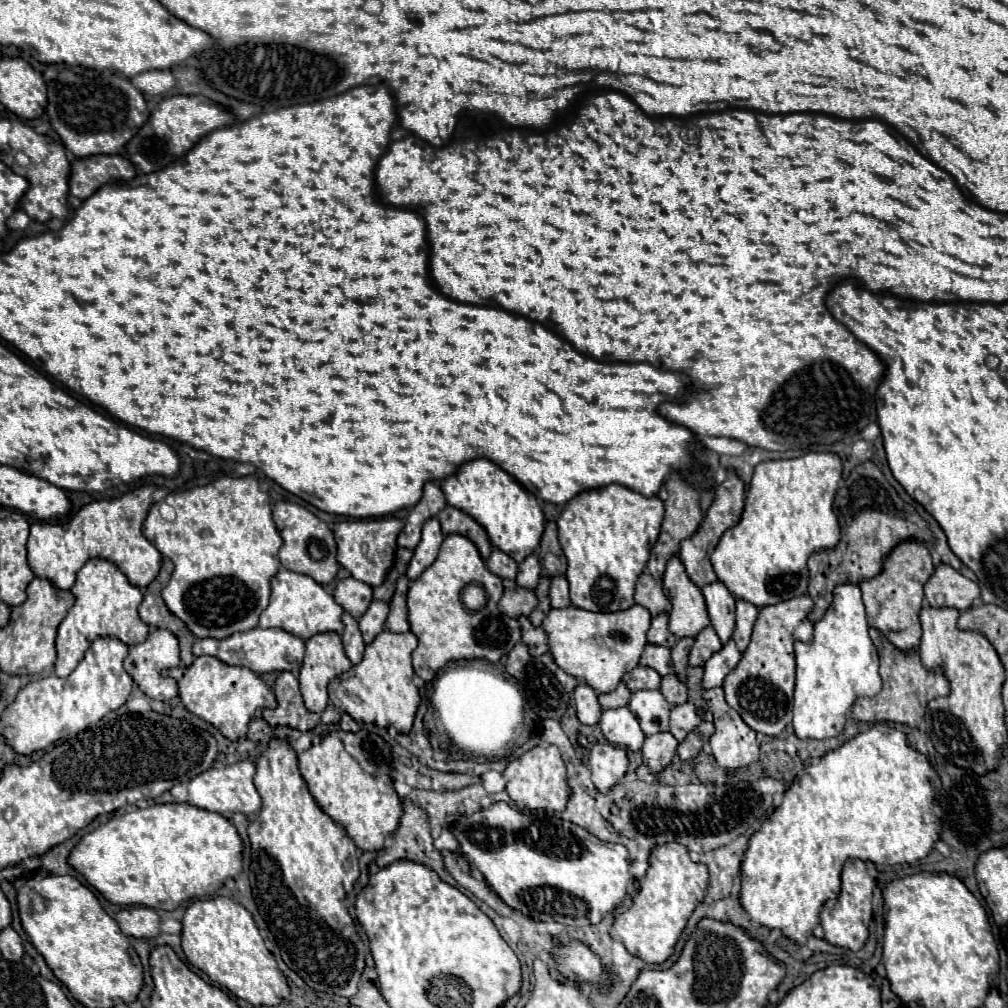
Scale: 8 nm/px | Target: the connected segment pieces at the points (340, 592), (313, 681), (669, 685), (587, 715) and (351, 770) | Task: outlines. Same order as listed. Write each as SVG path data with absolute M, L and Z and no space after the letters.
M349 576L337 584L333 598L345 612L349 612L355 620L359 620L373 600L373 588Z
M325 632L305 642L305 658L301 664L299 684L305 706L309 712L323 712L329 704L327 684L335 676L347 672L351 662L343 656L343 644L339 634Z
M675 674L665 676L661 680L661 694L667 698L667 702L671 706L679 706L687 702L687 688L683 682L679 682L679 678Z
M579 684L573 692L575 696L575 710L577 710L577 720L581 724L593 726L599 722L601 716L601 706L597 702L597 692L591 692L591 688L587 688L587 684Z
M367 728L355 734L343 730L333 732L299 754L299 772L317 806L333 822L343 826L347 836L363 852L381 850L385 838L399 828L403 804L391 788L391 778L387 776L389 766L391 746Z

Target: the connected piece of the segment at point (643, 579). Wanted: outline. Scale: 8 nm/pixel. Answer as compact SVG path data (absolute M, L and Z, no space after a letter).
M641 574L639 580L637 580L635 604L647 608L651 612L651 616L669 614L669 610L671 610L671 602L669 602L669 598L663 592L661 582L657 582L649 574Z

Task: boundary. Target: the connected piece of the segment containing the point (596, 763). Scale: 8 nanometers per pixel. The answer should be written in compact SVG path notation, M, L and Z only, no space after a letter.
M595 744L589 756L589 770L595 788L601 794L609 794L611 788L623 780L627 772L627 752L613 744Z

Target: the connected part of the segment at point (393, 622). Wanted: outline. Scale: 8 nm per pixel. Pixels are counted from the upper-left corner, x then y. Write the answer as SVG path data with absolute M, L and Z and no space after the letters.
M401 576L397 580L397 588L395 594L389 602L389 616L385 622L385 628L389 632L407 632L409 630L409 622L407 622L407 588L409 588L409 580L405 576Z

